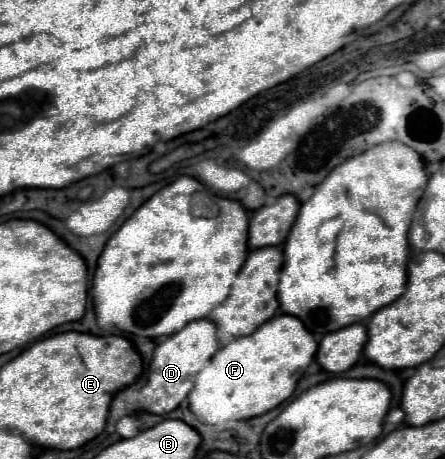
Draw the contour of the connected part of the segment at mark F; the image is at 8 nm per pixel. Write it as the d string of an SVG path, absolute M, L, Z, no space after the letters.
M278 314L272 320L268 320L266 324L262 324L254 334L220 338L220 342L222 342L222 350L218 350L214 356L210 356L210 360L206 360L206 364L202 364L200 370L196 368L196 372L200 372L200 374L196 376L196 382L188 394L190 410L204 424L222 424L228 420L254 418L254 416L260 416L260 414L276 408L278 404L282 404L284 400L288 400L294 394L300 376L312 364L312 360L318 352L318 342L314 340L314 336L306 330L302 320L298 320L292 314Z

